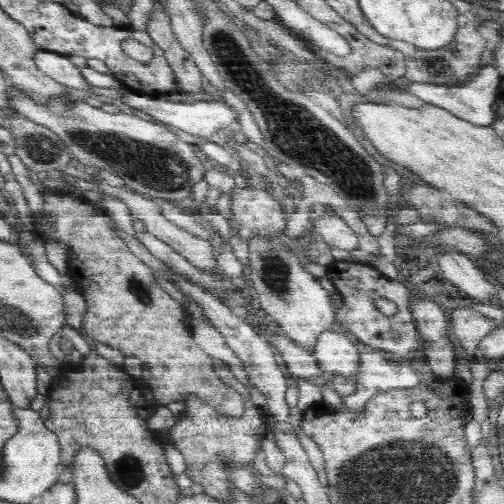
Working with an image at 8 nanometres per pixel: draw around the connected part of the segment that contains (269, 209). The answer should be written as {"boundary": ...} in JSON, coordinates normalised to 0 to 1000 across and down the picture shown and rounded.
{"boundary":[[[464,371],[454,385],[460,429],[450,435],[462,464],[472,462],[480,476],[492,482],[500,464],[538,464],[552,472],[552,460],[567,452],[565,421],[569,407],[552,401],[534,377],[500,371]]]}

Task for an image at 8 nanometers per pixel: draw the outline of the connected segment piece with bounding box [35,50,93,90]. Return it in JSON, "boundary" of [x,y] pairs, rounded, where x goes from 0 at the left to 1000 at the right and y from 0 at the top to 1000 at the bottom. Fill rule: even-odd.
{"boundary":[[[75,99],[69,107],[69,125],[79,143],[131,173],[171,179],[175,173],[185,173],[171,163],[159,137],[139,121],[137,109],[115,107],[99,99]]]}

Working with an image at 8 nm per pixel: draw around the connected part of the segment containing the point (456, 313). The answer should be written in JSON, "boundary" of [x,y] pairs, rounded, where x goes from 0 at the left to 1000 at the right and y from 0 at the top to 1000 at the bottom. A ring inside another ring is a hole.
{"boundary":[[[927,607],[901,613],[889,625],[889,633],[897,639],[897,663],[905,669],[905,685],[925,702],[938,706],[960,671],[988,649],[984,637]]]}

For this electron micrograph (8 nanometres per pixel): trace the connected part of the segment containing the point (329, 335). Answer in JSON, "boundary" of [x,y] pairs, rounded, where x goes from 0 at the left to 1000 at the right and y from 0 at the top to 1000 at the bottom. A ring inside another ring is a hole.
{"boundary":[[[661,655],[637,659],[621,702],[639,734],[694,754],[712,750],[712,698],[683,663]]]}

